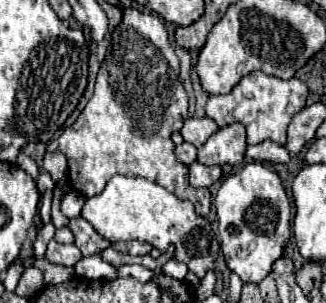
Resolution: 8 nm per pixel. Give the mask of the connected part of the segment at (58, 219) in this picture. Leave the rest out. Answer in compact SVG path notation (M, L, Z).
M54 193L54 197L52 197L52 223L56 225L56 229L68 225L68 217L64 217L60 211L60 195L58 193Z

